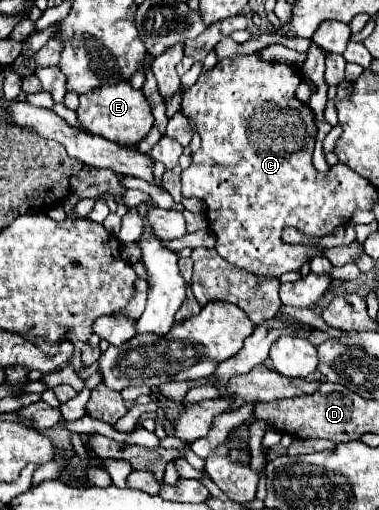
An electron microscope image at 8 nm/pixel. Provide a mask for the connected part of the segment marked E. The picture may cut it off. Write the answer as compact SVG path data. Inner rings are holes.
M127 81L83 93L77 115L85 131L119 143L139 143L151 131L155 121L151 115L151 105L147 103L143 91L133 89Z

